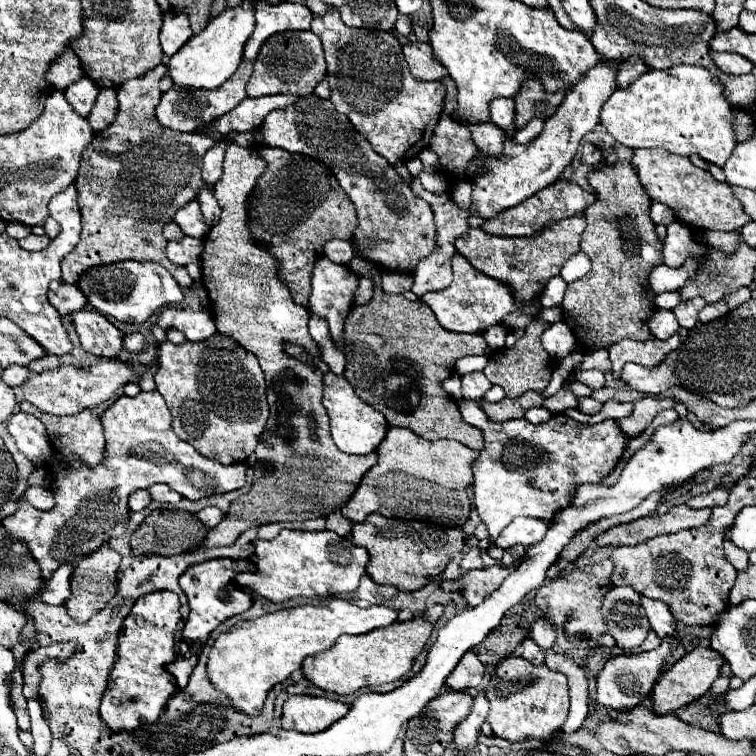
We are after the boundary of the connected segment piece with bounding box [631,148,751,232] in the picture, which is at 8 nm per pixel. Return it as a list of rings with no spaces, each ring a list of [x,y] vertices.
[[[645,148],[635,150],[633,162],[641,186],[649,194],[651,200],[667,204],[677,220],[685,224],[693,224],[699,230],[723,230],[733,232],[741,230],[751,218],[745,214],[741,202],[731,192],[727,182],[717,182],[709,172],[693,166],[687,156],[679,156],[673,152],[665,152],[663,148]]]

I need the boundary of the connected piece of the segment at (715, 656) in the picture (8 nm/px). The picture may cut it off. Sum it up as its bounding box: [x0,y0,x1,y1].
[653,646,723,714]

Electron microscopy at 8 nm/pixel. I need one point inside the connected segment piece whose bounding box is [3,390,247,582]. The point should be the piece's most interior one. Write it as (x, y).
(142, 449)

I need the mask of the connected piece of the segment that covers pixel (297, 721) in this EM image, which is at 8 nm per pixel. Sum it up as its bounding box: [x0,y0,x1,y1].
[283,696,349,732]

